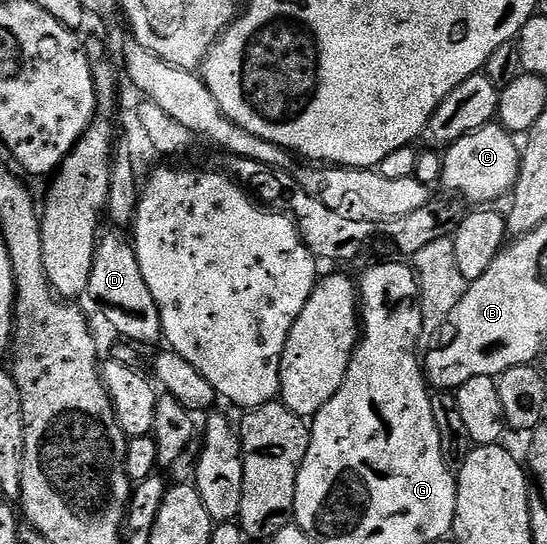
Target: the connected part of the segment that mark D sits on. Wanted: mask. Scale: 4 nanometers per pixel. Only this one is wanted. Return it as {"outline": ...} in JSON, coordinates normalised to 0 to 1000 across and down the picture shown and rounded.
{"outline":[[[194,428],[181,436],[157,540],[172,546],[183,561],[203,563],[223,575],[203,581],[201,599],[234,627],[282,629],[296,621],[293,566],[285,566],[285,551],[278,551],[278,537],[271,537],[271,522],[263,522],[263,500],[256,500],[243,450],[232,439],[229,445],[216,430]]]}

